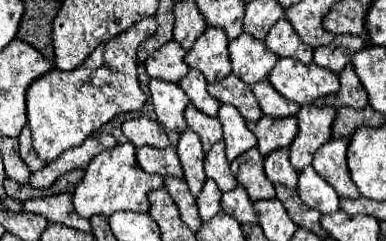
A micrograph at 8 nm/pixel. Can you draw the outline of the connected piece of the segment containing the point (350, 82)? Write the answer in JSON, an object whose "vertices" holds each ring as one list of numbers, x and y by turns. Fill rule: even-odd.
{"vertices":[[353,64,345,66,343,72,339,72,339,82,341,82,341,88,339,92,331,94,331,96,323,96,323,98,317,98,315,104,321,104,321,106,331,106,331,108,341,108,341,106,351,106,355,110,361,110,367,106,367,92,363,88,363,84,359,82,355,70,353,70]]}

